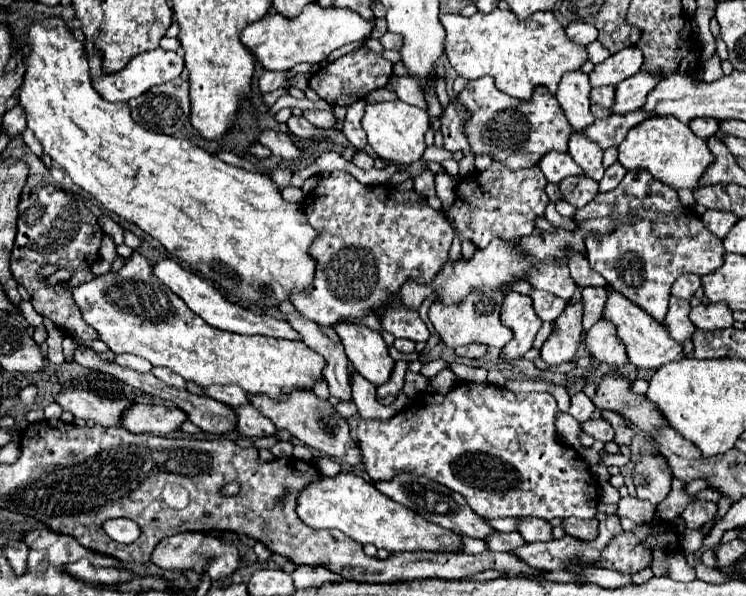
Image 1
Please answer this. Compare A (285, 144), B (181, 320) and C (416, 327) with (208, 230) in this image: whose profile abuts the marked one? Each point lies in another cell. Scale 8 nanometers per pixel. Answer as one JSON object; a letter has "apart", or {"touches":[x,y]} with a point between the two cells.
{"A":"apart","B":"apart","C":{"touches":[308,252]}}

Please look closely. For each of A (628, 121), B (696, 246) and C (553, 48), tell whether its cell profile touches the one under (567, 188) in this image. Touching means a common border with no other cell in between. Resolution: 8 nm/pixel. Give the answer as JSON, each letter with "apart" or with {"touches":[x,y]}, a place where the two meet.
{"A":"apart","B":{"touches":[588,203]},"C":"apart"}

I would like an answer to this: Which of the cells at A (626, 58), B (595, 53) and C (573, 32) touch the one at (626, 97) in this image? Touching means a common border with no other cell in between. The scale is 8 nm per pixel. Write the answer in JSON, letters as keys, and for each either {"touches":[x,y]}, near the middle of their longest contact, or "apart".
{"A":{"touches":[627,77]},"B":"apart","C":"apart"}

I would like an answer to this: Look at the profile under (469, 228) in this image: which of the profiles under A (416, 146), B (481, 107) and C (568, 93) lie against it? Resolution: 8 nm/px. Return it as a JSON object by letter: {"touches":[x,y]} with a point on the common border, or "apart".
{"A":"apart","B":{"touches":[513,169]},"C":"apart"}

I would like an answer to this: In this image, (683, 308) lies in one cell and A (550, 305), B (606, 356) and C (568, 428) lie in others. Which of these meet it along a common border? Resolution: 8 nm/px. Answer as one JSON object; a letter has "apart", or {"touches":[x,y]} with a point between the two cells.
{"A":"apart","B":"apart","C":"apart"}

